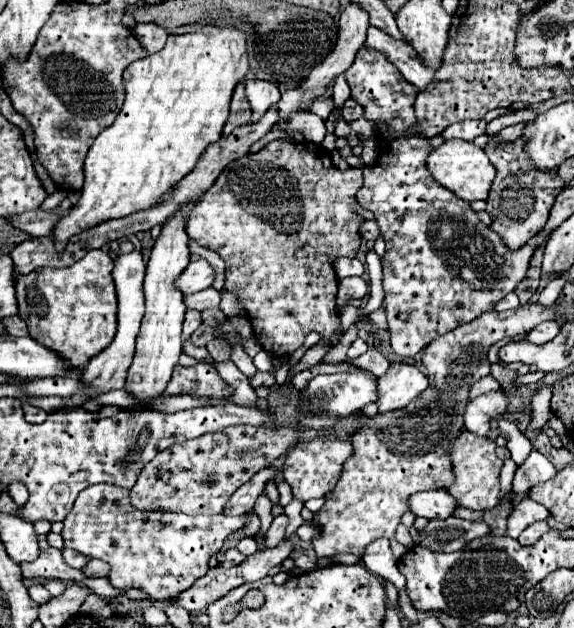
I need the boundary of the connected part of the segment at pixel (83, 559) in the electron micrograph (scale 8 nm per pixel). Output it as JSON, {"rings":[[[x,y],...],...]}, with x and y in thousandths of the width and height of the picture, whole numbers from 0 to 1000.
{"rings":[[[110,874],[110,890],[131,906],[141,906],[141,903],[148,903],[148,896],[155,896],[152,884],[141,884],[141,881],[127,877],[127,874]]]}

